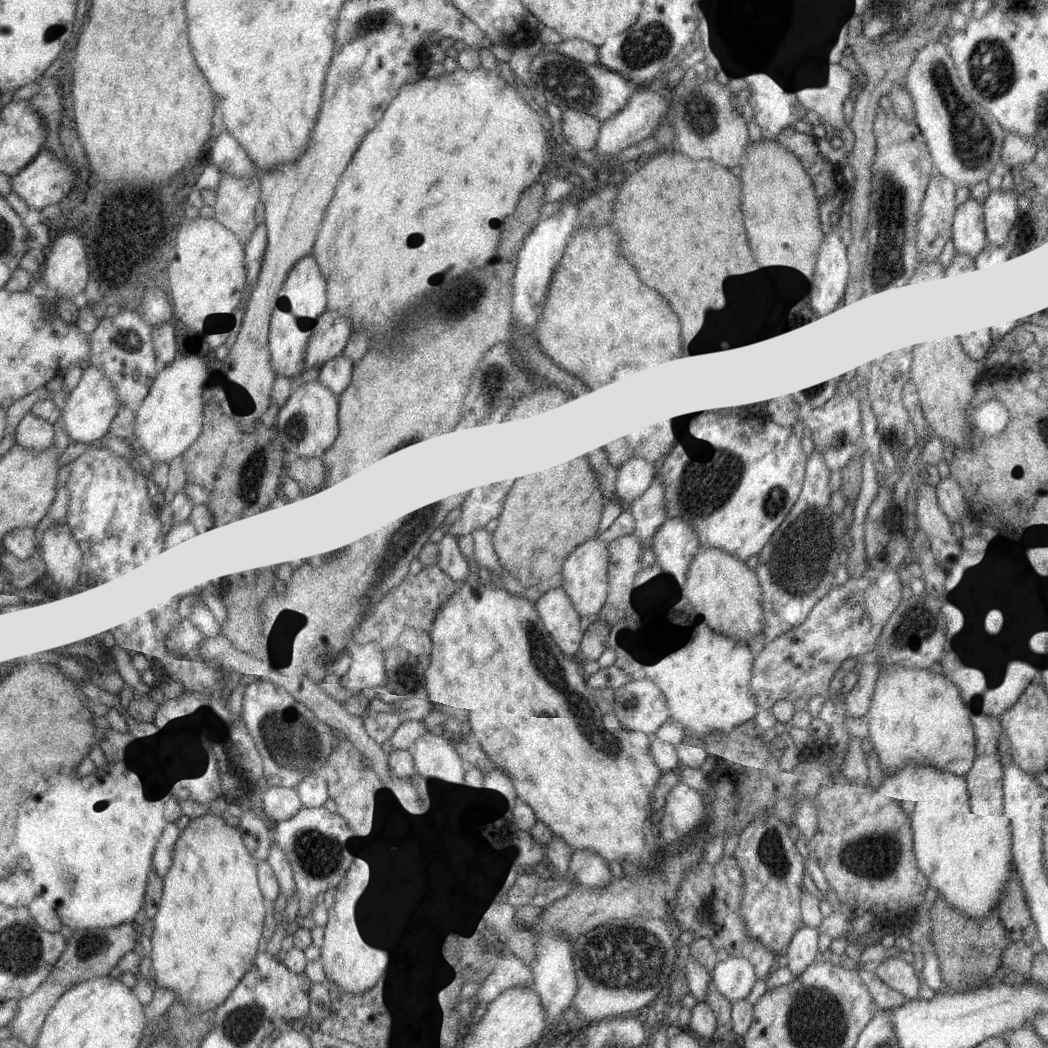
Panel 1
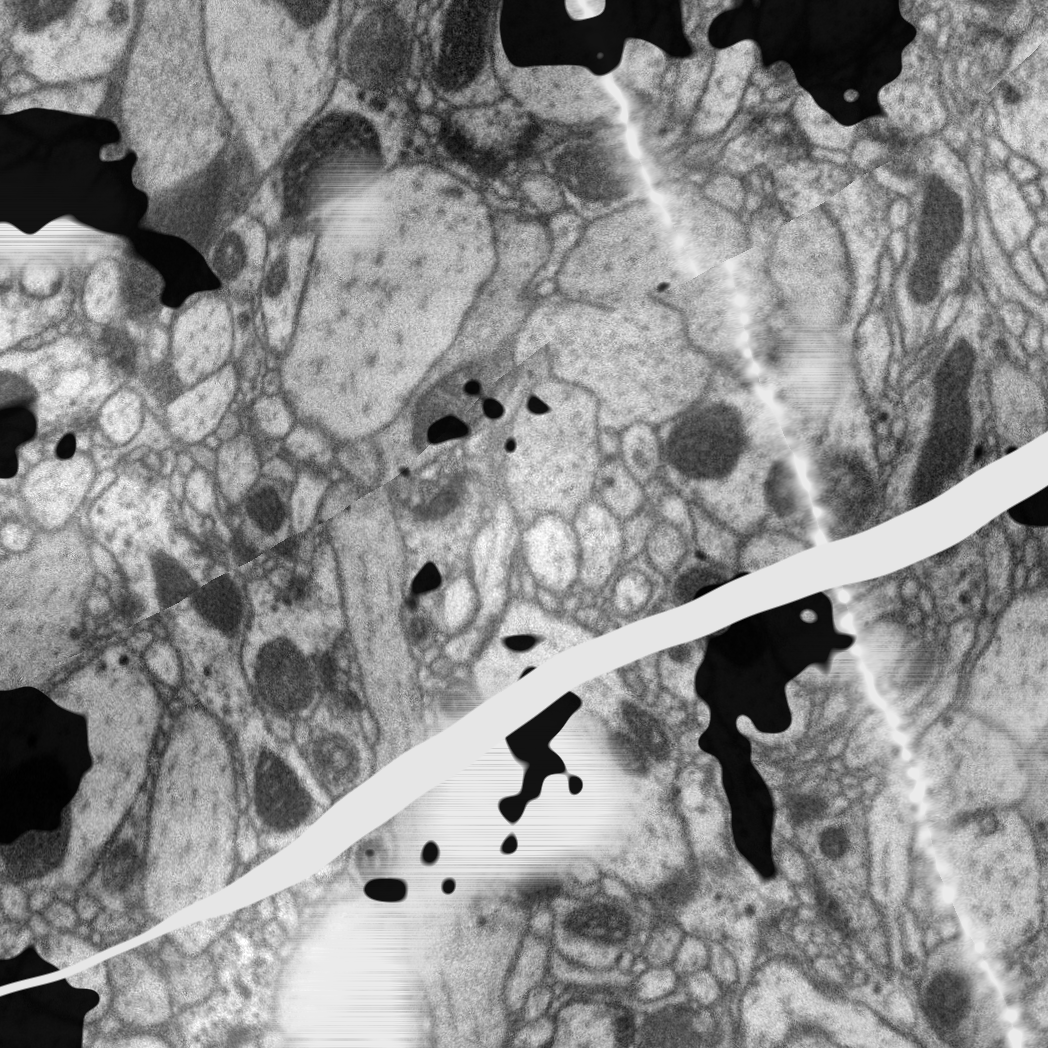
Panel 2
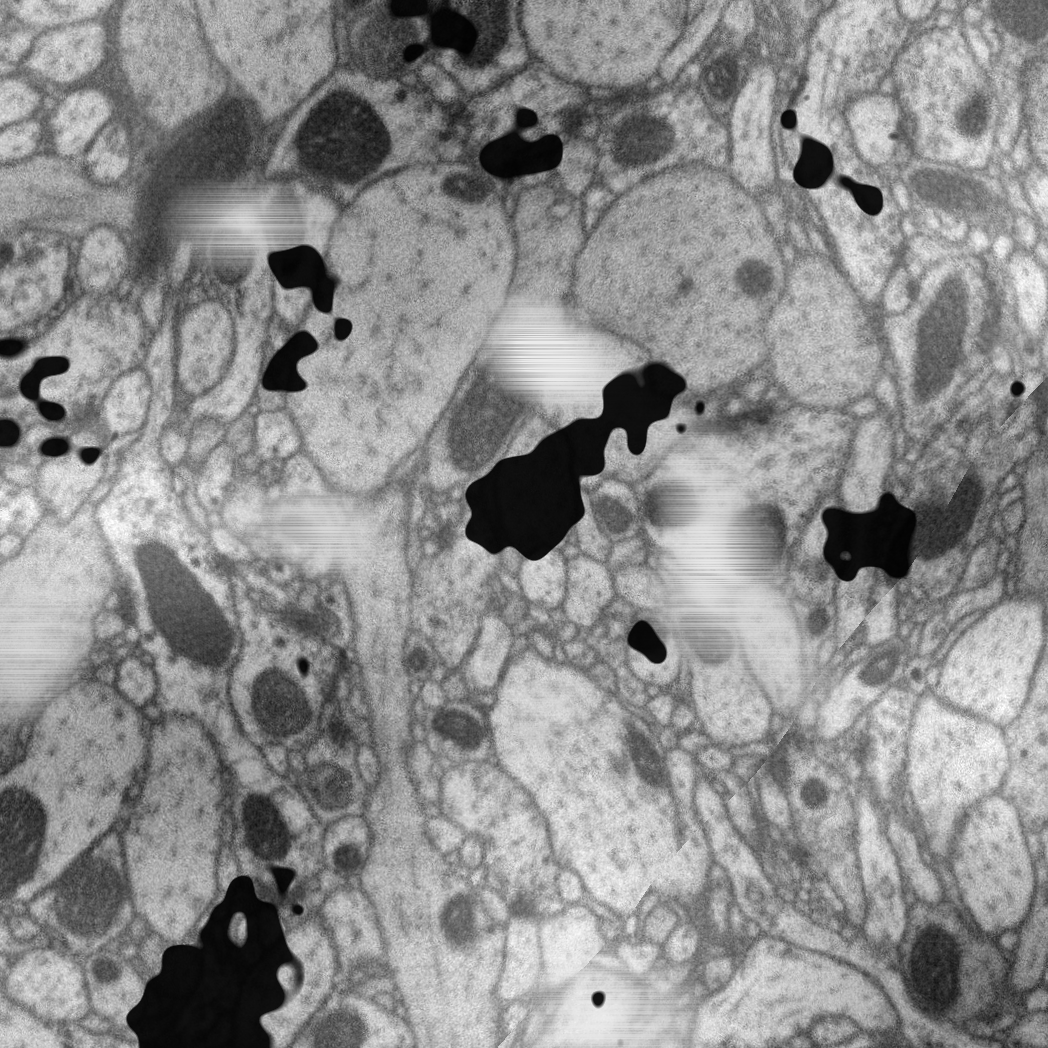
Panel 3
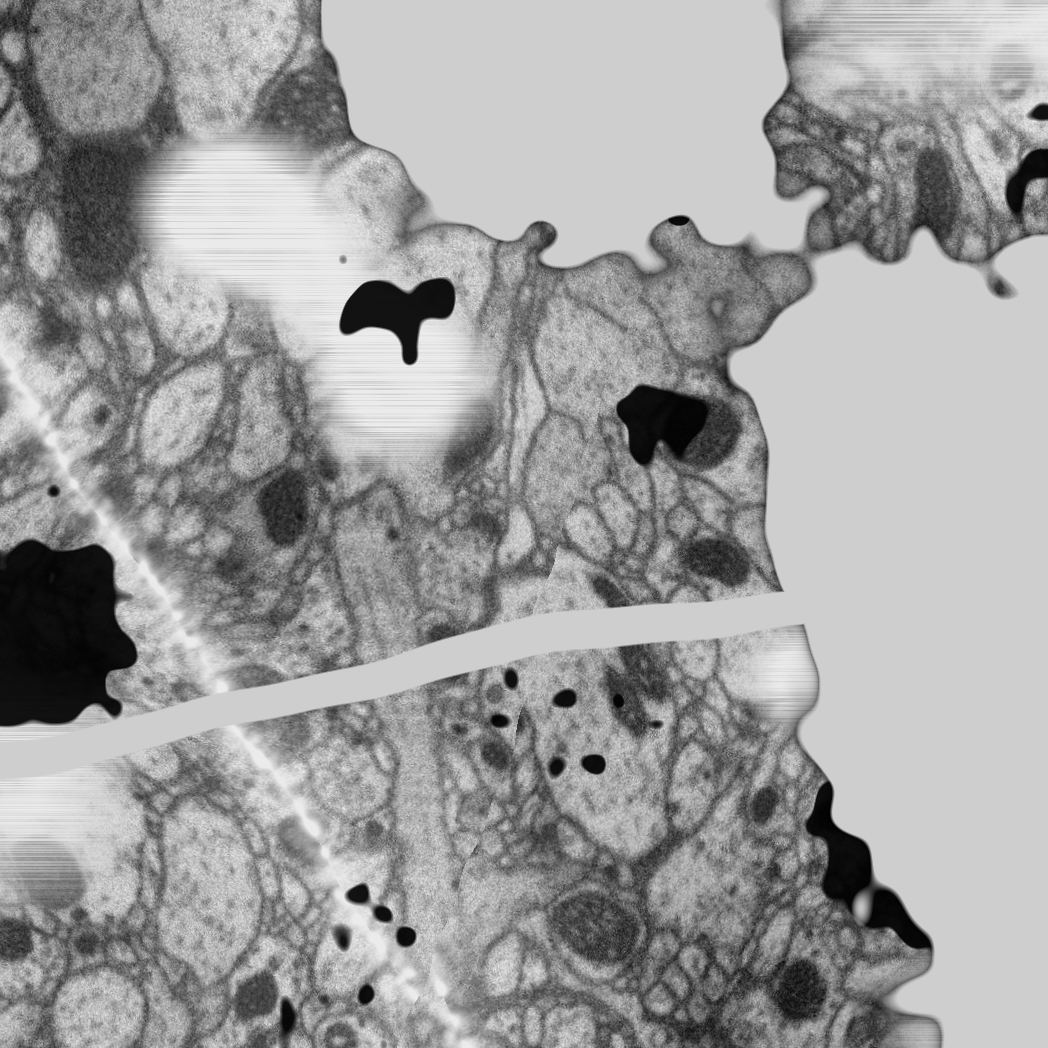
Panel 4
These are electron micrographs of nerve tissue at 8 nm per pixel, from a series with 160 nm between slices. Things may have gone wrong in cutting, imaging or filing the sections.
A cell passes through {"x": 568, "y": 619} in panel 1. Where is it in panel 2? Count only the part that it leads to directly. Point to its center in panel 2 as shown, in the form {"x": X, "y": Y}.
{"x": 549, "y": 548}

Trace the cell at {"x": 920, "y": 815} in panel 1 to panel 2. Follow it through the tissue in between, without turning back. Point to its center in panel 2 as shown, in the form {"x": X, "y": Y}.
{"x": 996, "y": 877}

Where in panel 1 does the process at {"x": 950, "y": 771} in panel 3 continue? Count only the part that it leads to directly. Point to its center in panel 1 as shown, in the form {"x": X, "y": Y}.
{"x": 916, "y": 717}

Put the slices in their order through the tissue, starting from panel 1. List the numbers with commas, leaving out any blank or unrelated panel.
1, 4, 2, 3

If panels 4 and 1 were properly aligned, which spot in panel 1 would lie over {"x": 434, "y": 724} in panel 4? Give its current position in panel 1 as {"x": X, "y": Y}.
{"x": 435, "y": 741}

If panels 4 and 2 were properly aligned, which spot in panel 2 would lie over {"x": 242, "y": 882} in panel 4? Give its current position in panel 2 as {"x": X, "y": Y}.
{"x": 219, "y": 842}

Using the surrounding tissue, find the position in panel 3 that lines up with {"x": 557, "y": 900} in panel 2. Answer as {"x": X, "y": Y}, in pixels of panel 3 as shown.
{"x": 540, "y": 901}

